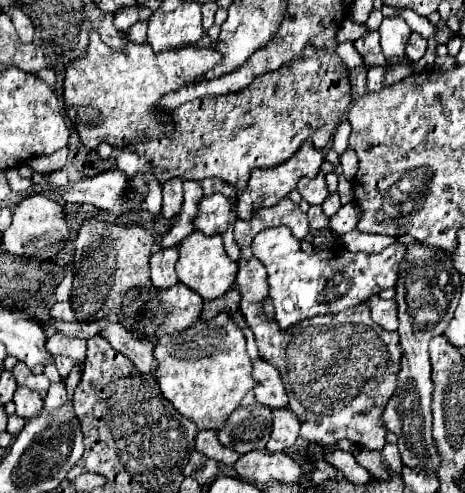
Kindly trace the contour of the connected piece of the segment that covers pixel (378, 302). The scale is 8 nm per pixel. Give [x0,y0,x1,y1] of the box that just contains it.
[371,296,399,330]

